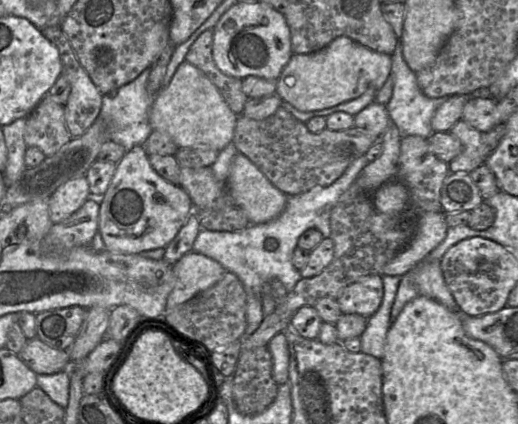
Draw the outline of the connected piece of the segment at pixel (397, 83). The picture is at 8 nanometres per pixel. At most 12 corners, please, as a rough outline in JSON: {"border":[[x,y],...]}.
{"border":[[402,53],[392,57],[387,104],[402,138],[428,138],[436,110],[450,96],[429,98]]}

